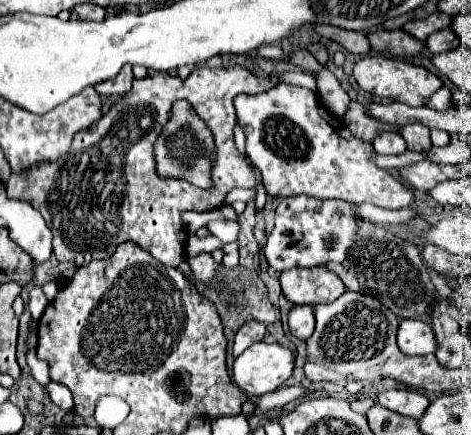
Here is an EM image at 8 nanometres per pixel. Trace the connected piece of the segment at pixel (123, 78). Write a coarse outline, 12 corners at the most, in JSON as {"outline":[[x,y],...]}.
{"outline":[[132,67],[96,85],[102,95],[126,95],[132,89]]}

